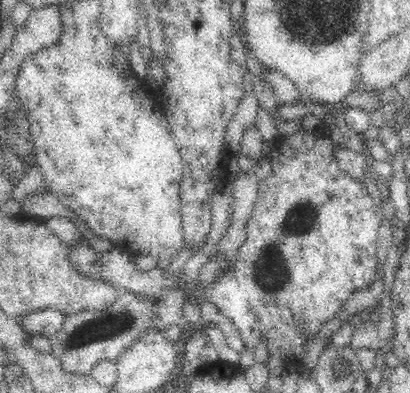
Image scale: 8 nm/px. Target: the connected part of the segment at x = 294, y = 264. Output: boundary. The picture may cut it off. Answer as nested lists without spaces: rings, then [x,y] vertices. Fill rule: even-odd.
[[[298,131],[284,137],[277,151],[271,151],[272,174],[259,181],[257,198],[246,221],[246,235],[244,243],[238,247],[236,263],[224,273],[216,272],[212,285],[202,285],[198,278],[190,285],[184,283],[184,301],[192,304],[208,301],[216,305],[220,313],[230,317],[240,329],[245,348],[256,349],[262,333],[268,333],[268,346],[263,348],[268,355],[285,360],[284,352],[291,350],[293,356],[288,360],[299,361],[306,343],[324,323],[336,317],[346,299],[375,283],[378,229],[387,214],[376,205],[365,185],[352,180],[340,169],[335,155],[337,147],[330,137],[316,137],[313,131]]]

